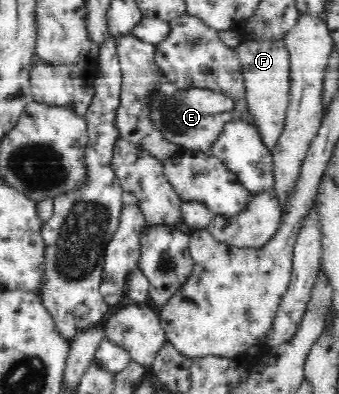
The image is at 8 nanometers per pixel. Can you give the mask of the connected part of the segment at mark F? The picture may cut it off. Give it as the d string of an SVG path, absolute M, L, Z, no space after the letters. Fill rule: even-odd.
M280 40L243 41L234 48L240 59L241 71L245 78L247 106L255 117L255 128L263 143L271 151L278 142L284 128L285 116L289 105L290 55Z

